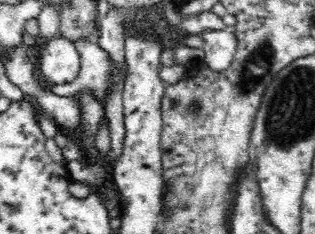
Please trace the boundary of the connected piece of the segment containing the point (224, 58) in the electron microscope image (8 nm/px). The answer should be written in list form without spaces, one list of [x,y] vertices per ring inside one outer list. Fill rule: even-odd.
[[[224,28],[221,30],[207,29],[199,34],[202,38],[204,51],[203,61],[213,70],[222,72],[232,64],[238,50],[238,38],[234,30]]]

